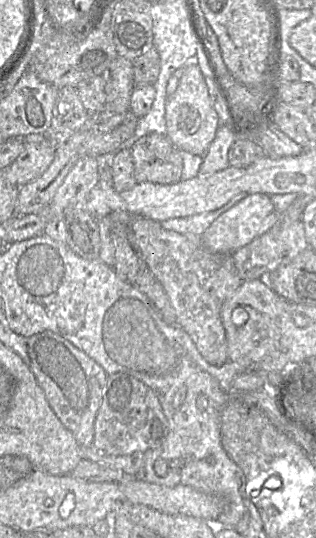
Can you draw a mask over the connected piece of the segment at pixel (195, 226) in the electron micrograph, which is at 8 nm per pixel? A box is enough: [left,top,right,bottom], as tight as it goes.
[160,192,248,237]

